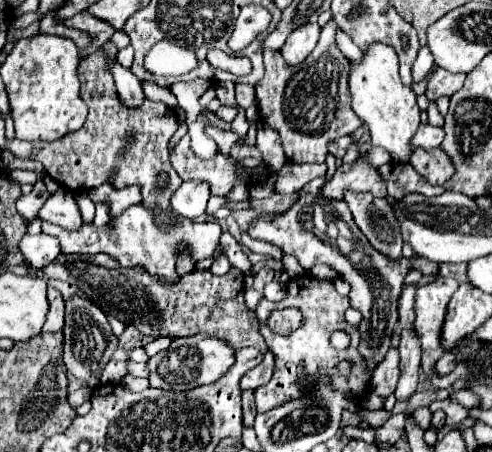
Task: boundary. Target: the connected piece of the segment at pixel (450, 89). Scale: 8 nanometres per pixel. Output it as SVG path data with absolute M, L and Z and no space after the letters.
M436 68L436 72L428 82L426 96L428 100L436 100L440 96L452 96L462 88L464 80L466 80L466 74L452 74L444 68Z

